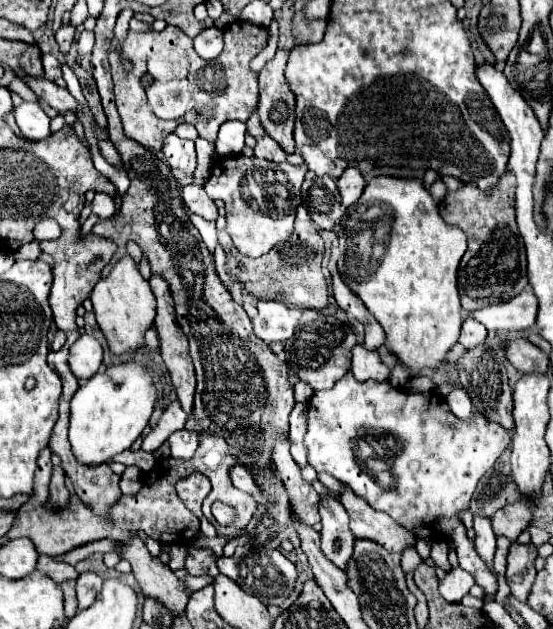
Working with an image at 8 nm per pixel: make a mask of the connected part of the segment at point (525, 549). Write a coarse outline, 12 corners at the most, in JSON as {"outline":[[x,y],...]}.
{"outline":[[534,544],[510,546],[506,582],[512,596],[528,602],[536,578]]}

